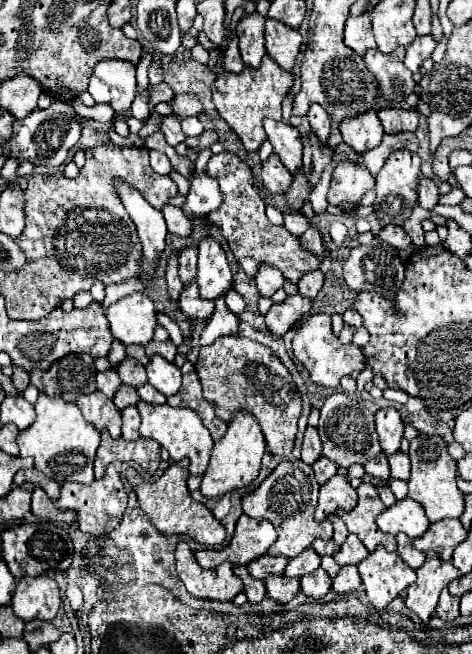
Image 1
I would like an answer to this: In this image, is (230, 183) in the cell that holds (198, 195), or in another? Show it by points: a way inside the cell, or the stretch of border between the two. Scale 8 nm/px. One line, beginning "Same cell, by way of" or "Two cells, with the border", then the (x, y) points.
Two cells, with the border (206, 217), (217, 210), (217, 208), (220, 208), (224, 200), (218, 180), (210, 177), (207, 172), (207, 164), (211, 154)

